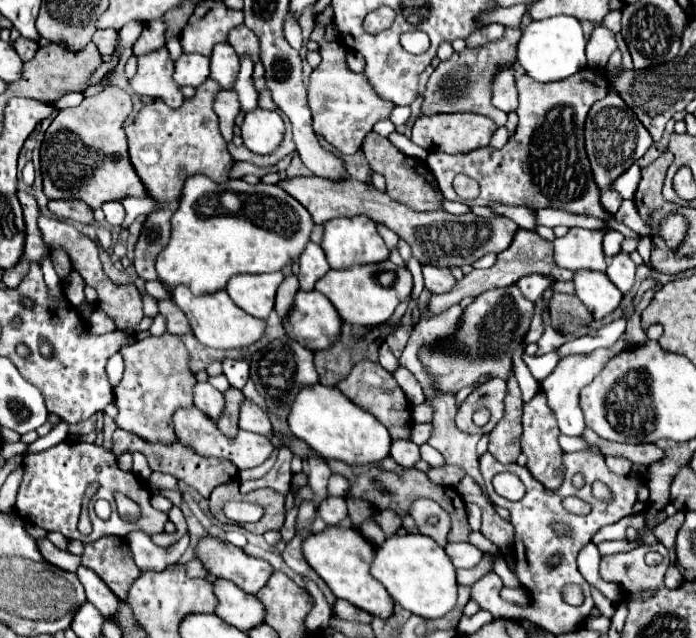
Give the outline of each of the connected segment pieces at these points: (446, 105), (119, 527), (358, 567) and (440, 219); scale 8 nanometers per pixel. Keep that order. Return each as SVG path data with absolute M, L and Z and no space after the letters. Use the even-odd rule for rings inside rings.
M505 27L505 33L501 39L475 47L475 49L465 47L463 51L453 53L447 61L441 61L439 67L433 71L433 75L427 81L427 89L425 89L423 105L421 105L423 115L481 113L481 115L493 119L499 127L505 125L507 113L503 113L491 105L491 81L501 63L509 63L509 65L515 63L515 51L517 51L519 37L521 37L519 29Z
M59 443L43 453L33 453L33 455L25 457L25 475L19 485L15 507L23 519L37 523L45 531L59 531L67 539L79 539L83 543L91 543L91 541L97 541L97 539L109 537L109 535L125 537L127 533L131 533L135 529L141 529L147 535L161 533L163 525L167 523L167 513L159 513L157 509L153 509L149 499L151 499L151 495L147 491L147 485L143 481L139 481L133 473L121 471L117 467L115 455L111 451L107 451L105 447L99 447L95 443ZM89 483L99 483L101 491L97 491L97 495L89 503L89 519L93 523L93 533L81 535L77 529L77 523L79 523L79 515L83 509L83 495L85 495L85 489ZM115 491L119 491L119 493L127 495L129 499L133 499L135 503L139 503L141 519L129 523L119 517L117 507L115 507L115 497L113 497ZM97 499L107 499L111 503L113 513L111 513L109 521L101 521L95 515L93 503Z
M325 527L323 531L313 533L303 541L301 553L303 553L303 559L309 563L309 567L327 583L327 587L331 589L331 593L337 599L345 599L351 605L365 609L367 613L373 613L381 619L385 619L393 613L391 595L369 573L369 565L375 557L375 547L357 529L353 529L353 527L349 527L349 529Z
M297 177L283 179L279 185L299 203L305 205L315 223L325 223L335 217L355 217L355 215L371 217L375 223L385 225L387 229L395 231L401 239L405 239L421 265L453 267L455 263L461 263L461 253L479 253L479 251L501 253L511 245L513 235L517 231L517 225L507 217L485 219L473 213L451 215L445 211L419 213L393 201L385 191L377 191L373 185L361 183L357 179L331 181L323 177Z

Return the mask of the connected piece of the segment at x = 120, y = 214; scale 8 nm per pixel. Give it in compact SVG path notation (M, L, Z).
M107 201L101 205L103 213L105 213L105 221L109 225L121 225L123 217L125 217L125 211L123 211L123 205L119 201Z

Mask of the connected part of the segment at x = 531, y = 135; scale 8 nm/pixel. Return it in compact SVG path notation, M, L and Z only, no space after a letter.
M585 67L575 77L567 77L567 81L555 81L555 83L537 83L527 75L521 75L517 79L517 89L519 89L519 125L515 135L509 139L509 143L499 149L491 151L489 147L477 149L465 155L447 155L447 153L429 153L427 157L427 167L435 175L441 193L449 201L461 201L461 197L453 189L453 179L455 175L463 173L479 183L479 197L473 199L469 205L487 205L491 201L495 203L505 203L505 205L523 205L531 209L561 209L569 213L585 213L585 215L595 215L601 219L611 217L601 205L599 205L599 189L593 181L589 159L585 155L585 145L583 145L583 123L585 117L591 109L591 105L601 99L609 91L609 77L603 67Z

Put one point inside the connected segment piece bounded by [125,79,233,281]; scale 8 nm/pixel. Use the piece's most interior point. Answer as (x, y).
(166, 145)

